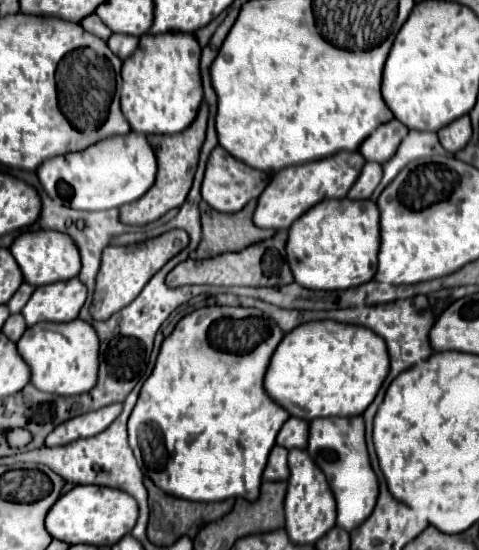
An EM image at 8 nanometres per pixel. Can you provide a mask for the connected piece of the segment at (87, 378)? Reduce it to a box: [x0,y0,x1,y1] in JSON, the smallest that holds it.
[16,319,98,395]

